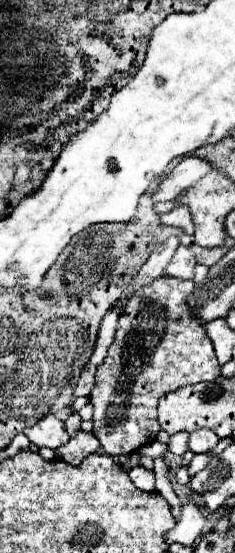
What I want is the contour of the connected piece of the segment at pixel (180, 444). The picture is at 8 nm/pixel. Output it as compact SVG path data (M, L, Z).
M181 431L181 433L171 435L171 441L169 441L167 447L169 447L171 453L175 453L175 455L183 455L183 453L187 451L187 447L189 447L189 433Z

